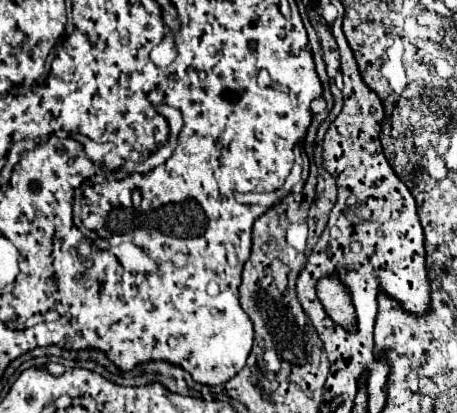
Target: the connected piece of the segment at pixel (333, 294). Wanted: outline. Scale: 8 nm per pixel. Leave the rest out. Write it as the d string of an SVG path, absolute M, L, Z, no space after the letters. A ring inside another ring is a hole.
M325 275L319 279L317 297L327 317L335 325L343 327L345 331L351 331L351 327L357 327L357 315L351 301L351 291L337 275Z

